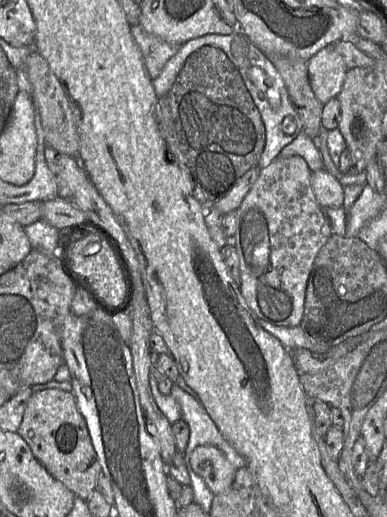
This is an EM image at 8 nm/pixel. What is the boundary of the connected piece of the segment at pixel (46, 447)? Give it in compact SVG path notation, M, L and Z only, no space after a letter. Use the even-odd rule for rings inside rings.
M50 388L34 392L27 402L17 433L55 479L75 496L89 499L102 468L72 391Z

